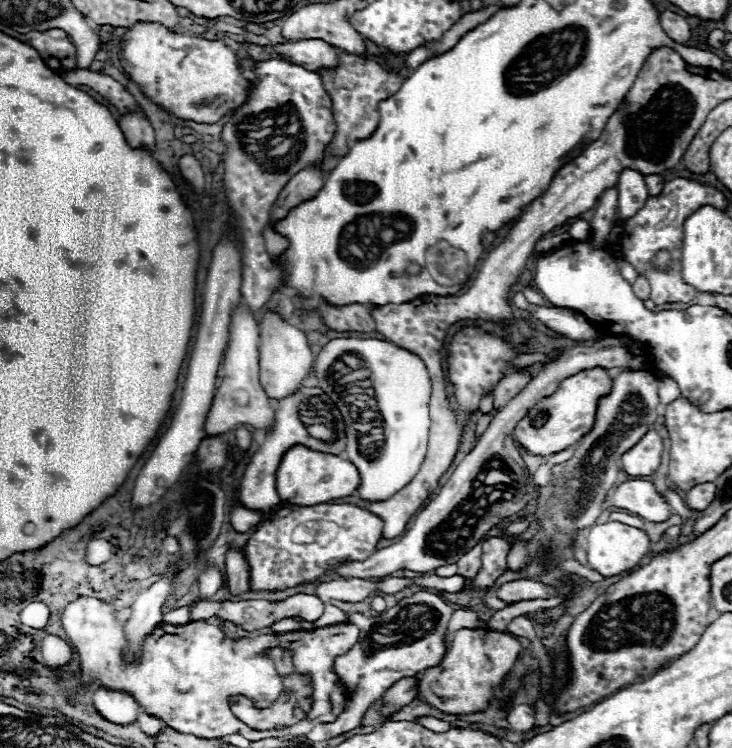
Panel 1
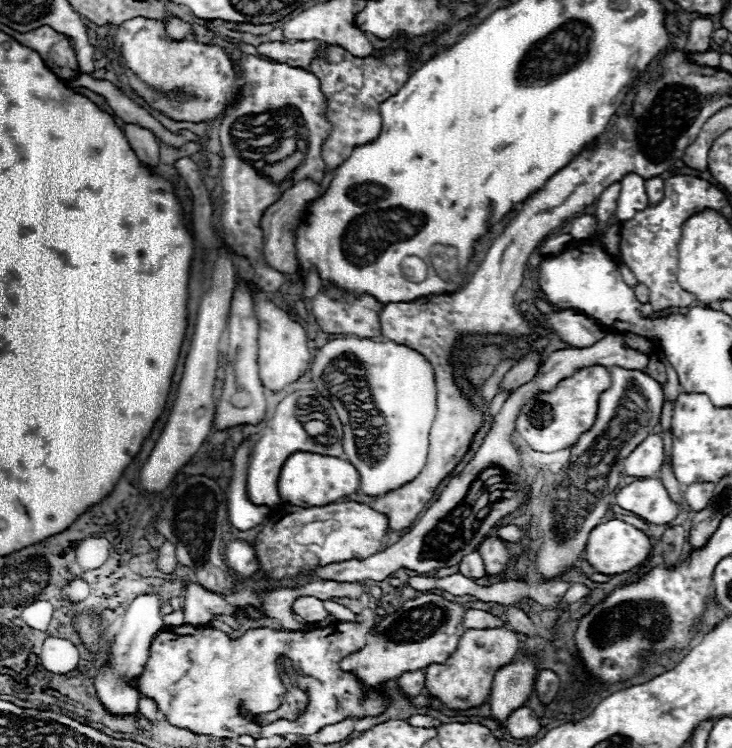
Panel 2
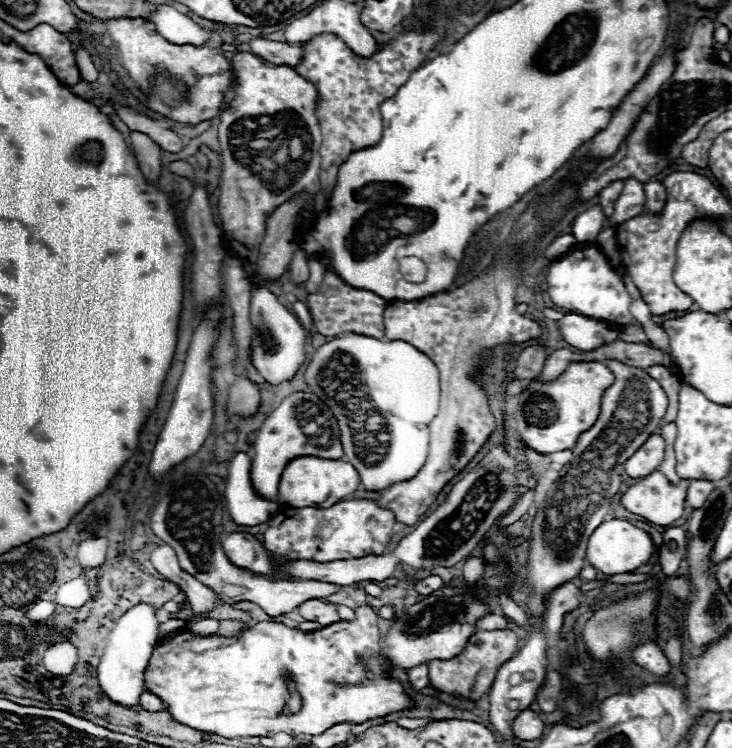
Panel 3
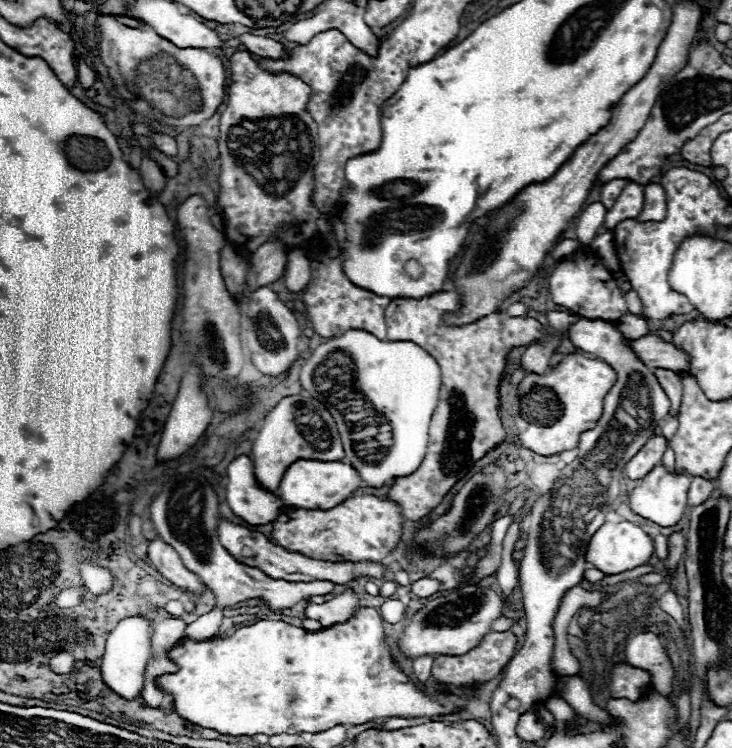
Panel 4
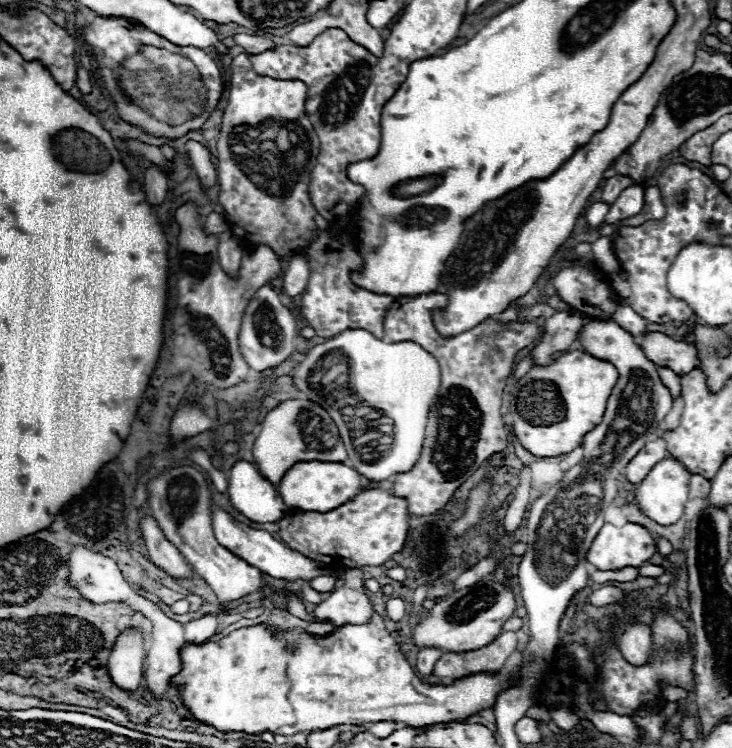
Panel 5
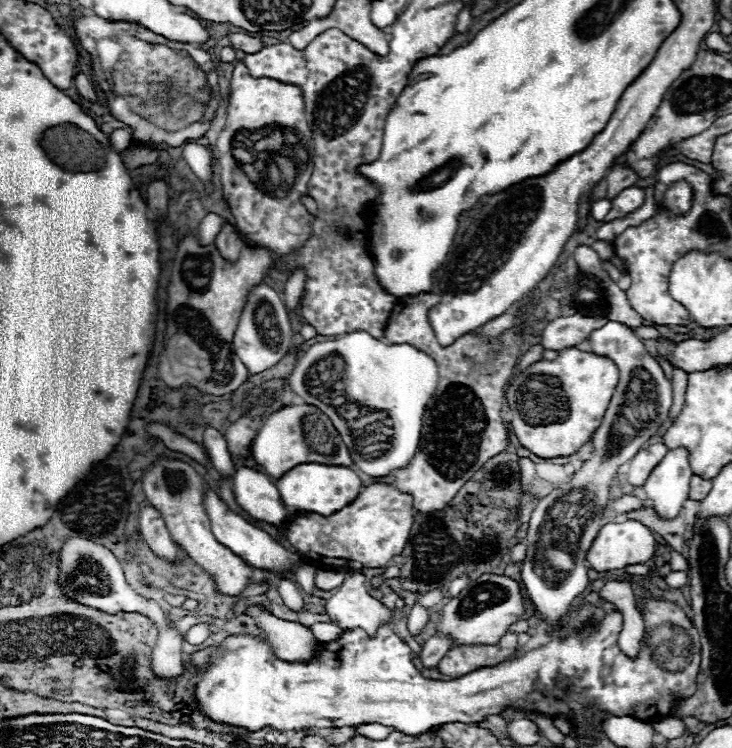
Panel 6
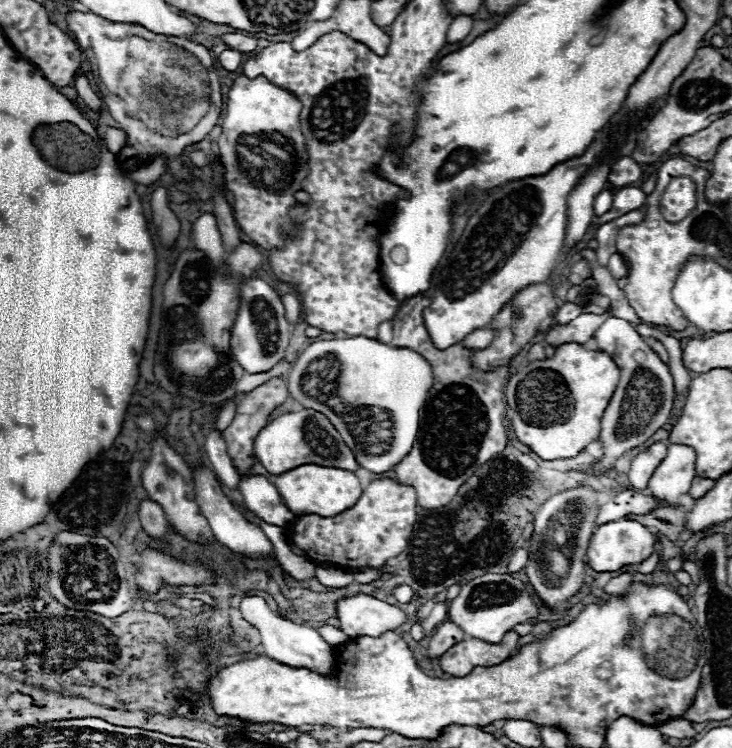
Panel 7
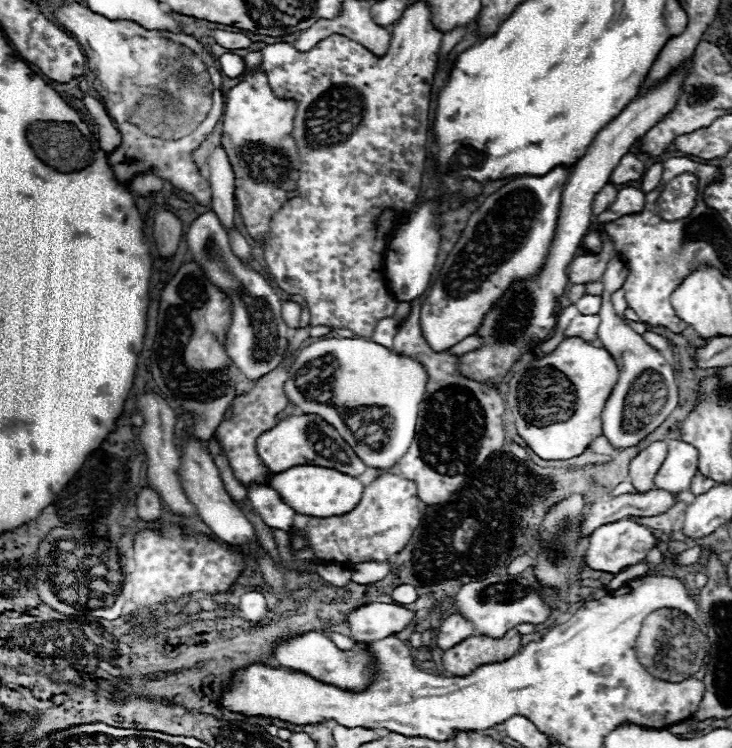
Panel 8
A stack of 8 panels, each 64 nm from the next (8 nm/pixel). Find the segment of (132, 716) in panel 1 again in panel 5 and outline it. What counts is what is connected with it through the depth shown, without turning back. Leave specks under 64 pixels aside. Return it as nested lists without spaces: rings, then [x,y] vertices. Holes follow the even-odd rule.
[[[126,632],[118,638],[108,660],[108,672],[120,690],[134,692],[140,686],[144,656],[144,638],[140,634]]]

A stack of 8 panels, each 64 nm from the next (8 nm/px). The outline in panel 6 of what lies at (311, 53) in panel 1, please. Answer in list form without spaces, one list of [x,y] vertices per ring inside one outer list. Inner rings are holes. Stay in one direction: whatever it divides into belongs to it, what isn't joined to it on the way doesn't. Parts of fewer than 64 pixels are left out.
[[[230,34],[228,38],[230,38],[230,44],[232,44],[234,50],[242,50],[246,54],[254,54],[254,52],[264,48],[260,38],[254,38],[254,36],[248,36],[248,34]]]

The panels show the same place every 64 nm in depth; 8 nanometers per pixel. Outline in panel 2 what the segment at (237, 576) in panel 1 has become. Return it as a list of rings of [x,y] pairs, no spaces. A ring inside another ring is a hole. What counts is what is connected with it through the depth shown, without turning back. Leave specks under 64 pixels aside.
[[[230,540],[226,544],[224,558],[226,558],[226,564],[236,572],[238,578],[252,576],[260,568],[254,544],[250,544],[246,540]]]

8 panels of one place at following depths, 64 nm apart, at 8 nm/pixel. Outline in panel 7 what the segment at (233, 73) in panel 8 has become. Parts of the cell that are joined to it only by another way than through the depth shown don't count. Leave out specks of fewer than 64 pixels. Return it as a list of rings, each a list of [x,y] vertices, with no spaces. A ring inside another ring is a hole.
[[[234,50],[222,52],[222,64],[230,64],[230,72],[238,72],[240,64],[242,64],[240,52],[234,52]]]

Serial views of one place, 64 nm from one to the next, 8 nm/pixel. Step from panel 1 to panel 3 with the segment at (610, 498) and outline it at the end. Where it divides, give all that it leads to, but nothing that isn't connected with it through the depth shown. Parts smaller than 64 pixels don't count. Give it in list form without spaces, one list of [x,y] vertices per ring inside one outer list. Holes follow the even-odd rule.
[[[654,470],[622,496],[622,506],[658,526],[670,526],[684,514],[690,480],[672,484],[660,470]]]

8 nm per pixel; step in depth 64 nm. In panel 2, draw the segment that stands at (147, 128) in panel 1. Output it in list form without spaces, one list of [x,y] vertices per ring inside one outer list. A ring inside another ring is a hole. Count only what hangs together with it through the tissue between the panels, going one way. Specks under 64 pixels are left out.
[[[126,124],[124,128],[124,134],[126,134],[126,140],[130,144],[130,148],[138,154],[140,162],[144,166],[152,166],[152,170],[156,170],[158,166],[158,156],[160,156],[160,146],[154,138],[154,134],[150,130],[144,130],[136,124]]]

